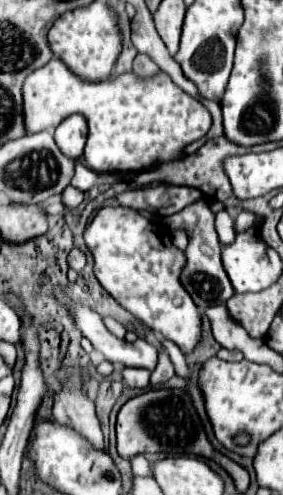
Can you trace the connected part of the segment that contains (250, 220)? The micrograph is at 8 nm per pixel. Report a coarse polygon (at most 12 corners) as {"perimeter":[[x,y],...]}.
{"perimeter":[[241,210],[235,216],[234,229],[245,232],[255,226],[253,212]]}

